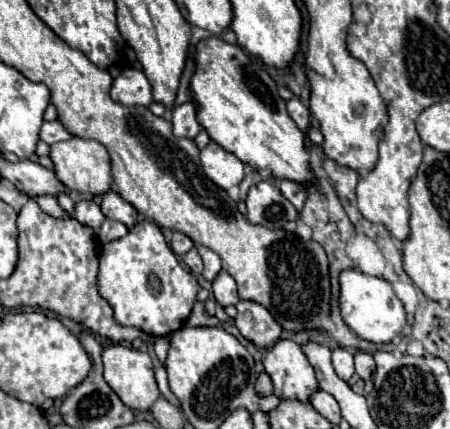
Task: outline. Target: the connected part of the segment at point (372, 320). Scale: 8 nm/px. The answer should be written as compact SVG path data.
M345 270L345 272L341 272L339 282L341 282L341 298L339 298L341 316L343 316L345 324L359 338L369 340L373 344L389 344L397 336L403 334L405 326L409 324L407 312L387 280L363 274L359 270Z

